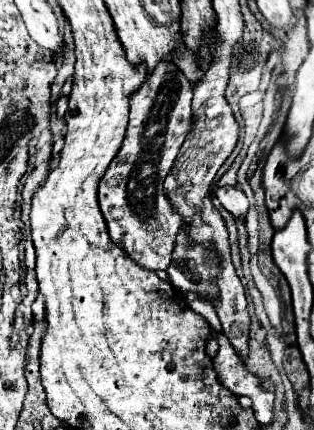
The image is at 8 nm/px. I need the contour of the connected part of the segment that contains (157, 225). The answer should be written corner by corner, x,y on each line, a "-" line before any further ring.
159,63
141,89
131,97
129,125
117,157
99,183
99,205
111,241
125,247
129,257
147,271
167,269
183,219
165,195
163,181
173,167
181,141
193,125
193,87
175,63

